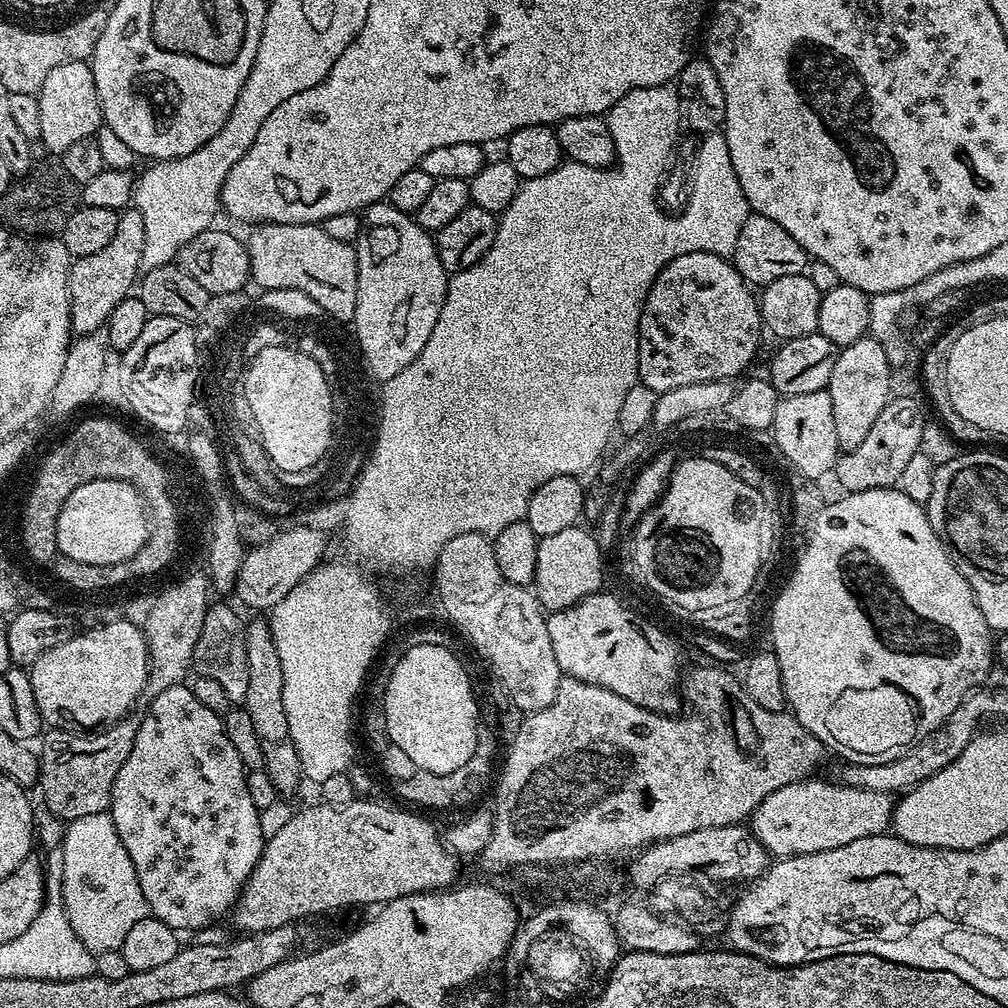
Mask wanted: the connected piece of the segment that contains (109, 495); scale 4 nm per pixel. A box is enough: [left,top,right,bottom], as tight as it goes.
[56,480,150,566]

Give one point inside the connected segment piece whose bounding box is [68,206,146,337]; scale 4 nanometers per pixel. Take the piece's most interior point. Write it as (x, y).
(96, 283)

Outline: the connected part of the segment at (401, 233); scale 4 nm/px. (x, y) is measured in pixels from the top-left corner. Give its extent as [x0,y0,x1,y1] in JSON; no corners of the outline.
[351,202,450,379]

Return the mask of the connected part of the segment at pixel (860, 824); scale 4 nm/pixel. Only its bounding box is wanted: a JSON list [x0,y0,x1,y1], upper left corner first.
[752,778,894,857]

